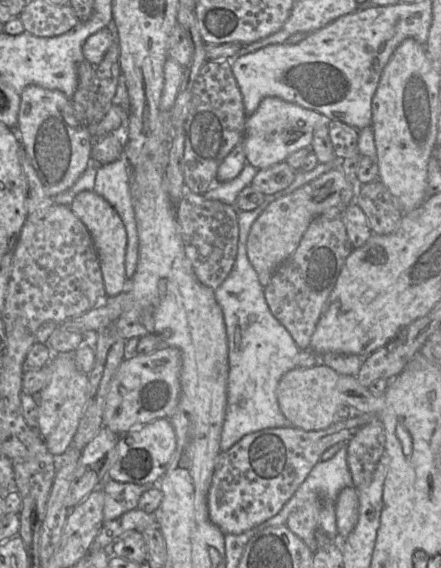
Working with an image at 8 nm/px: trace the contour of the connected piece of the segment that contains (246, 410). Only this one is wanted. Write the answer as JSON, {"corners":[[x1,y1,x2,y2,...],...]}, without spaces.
{"corners":[[341,161,318,163,309,172,297,171,294,181,284,190,265,195,263,202,252,211,239,211,239,239,236,260,224,282,215,290,216,301,222,309,228,340,229,373,227,406,221,432,220,451,229,450,245,435,271,428,291,426,281,412,276,389,285,373,297,367,300,348,288,330,272,315,264,295,264,287,247,256,247,240,251,226,273,201,288,195,322,174,340,168]]}

